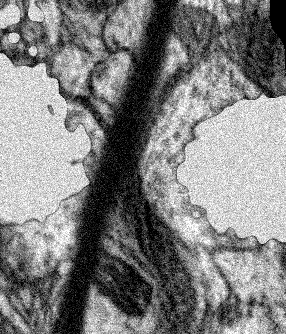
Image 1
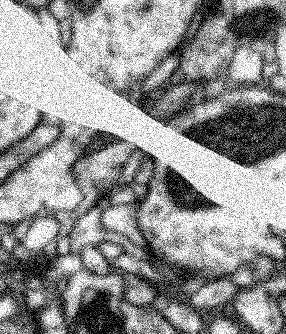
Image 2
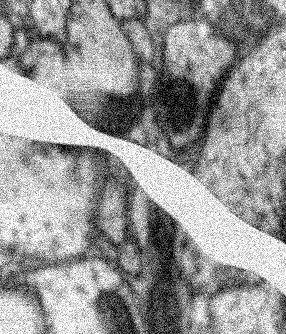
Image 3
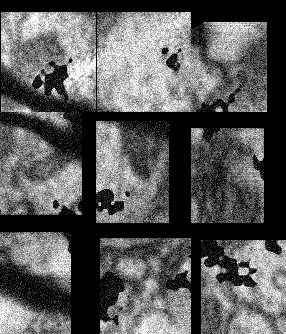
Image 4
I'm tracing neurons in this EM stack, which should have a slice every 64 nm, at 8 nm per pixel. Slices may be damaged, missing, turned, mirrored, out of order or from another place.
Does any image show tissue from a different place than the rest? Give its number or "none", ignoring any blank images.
2

